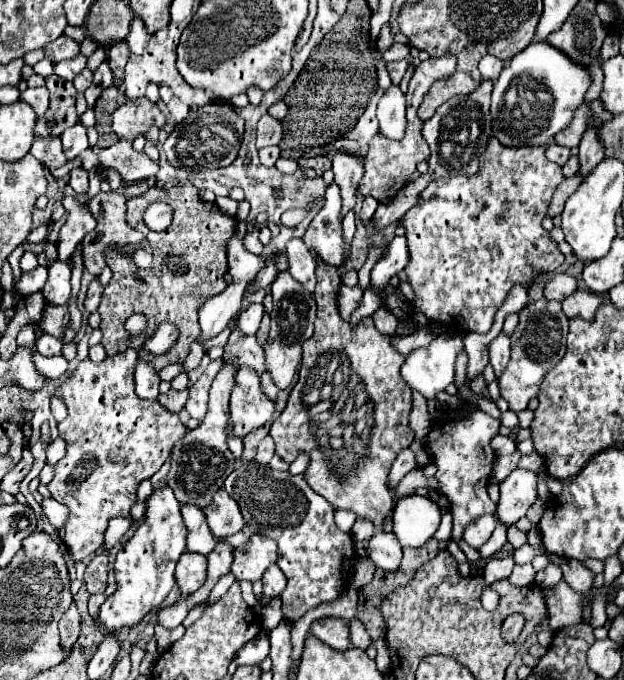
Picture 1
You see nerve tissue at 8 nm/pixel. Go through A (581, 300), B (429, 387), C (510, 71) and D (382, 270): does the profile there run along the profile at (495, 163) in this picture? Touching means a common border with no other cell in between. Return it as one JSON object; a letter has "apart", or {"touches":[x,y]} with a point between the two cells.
{"A":"apart","B":{"touches":[452,330]},"C":{"touches":[516,146]},"D":{"touches":[407,252]}}

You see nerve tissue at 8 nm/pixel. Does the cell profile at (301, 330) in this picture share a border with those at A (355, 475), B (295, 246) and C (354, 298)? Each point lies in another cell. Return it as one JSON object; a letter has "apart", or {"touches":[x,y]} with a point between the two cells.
{"A":{"touches":[312,332]},"B":{"touches":[300,282]},"C":"apart"}

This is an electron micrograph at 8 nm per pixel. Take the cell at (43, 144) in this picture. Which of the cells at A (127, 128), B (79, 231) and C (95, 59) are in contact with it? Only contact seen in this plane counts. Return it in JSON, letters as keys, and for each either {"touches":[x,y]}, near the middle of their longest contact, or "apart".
{"A":"apart","B":"apart","C":"apart"}

